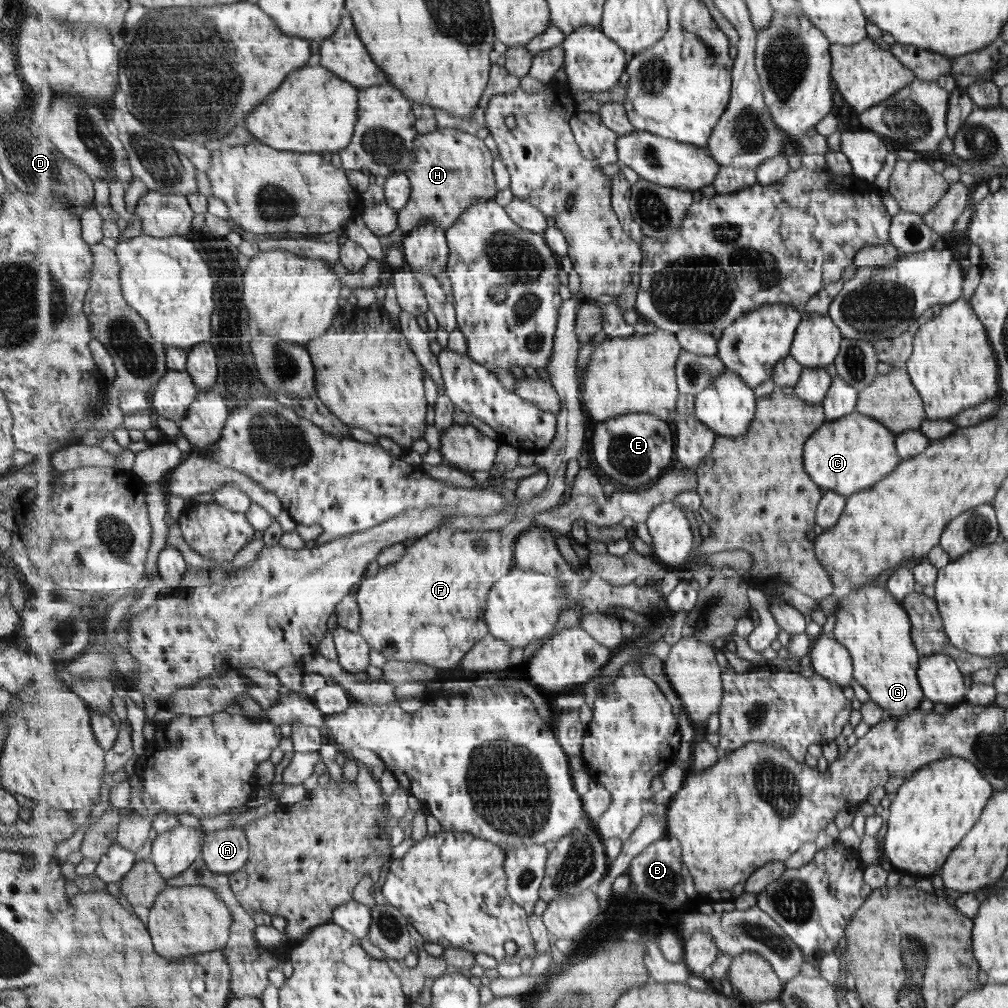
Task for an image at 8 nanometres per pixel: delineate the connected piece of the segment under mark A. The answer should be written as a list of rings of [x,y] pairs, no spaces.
[[[243,826],[214,831],[207,836],[205,846],[202,846],[202,856],[207,867],[221,875],[242,870],[249,853],[249,841]]]

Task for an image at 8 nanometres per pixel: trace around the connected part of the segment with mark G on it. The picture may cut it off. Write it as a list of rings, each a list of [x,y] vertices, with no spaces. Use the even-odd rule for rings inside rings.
[[[871,582],[859,591],[843,595],[837,604],[835,614],[837,622],[832,636],[846,646],[854,660],[854,678],[857,679],[870,694],[871,701],[883,708],[886,717],[897,720],[900,716],[909,715],[919,702],[923,700],[922,688],[917,677],[918,664],[921,657],[914,648],[910,637],[910,622],[900,602],[894,600],[885,588]]]

